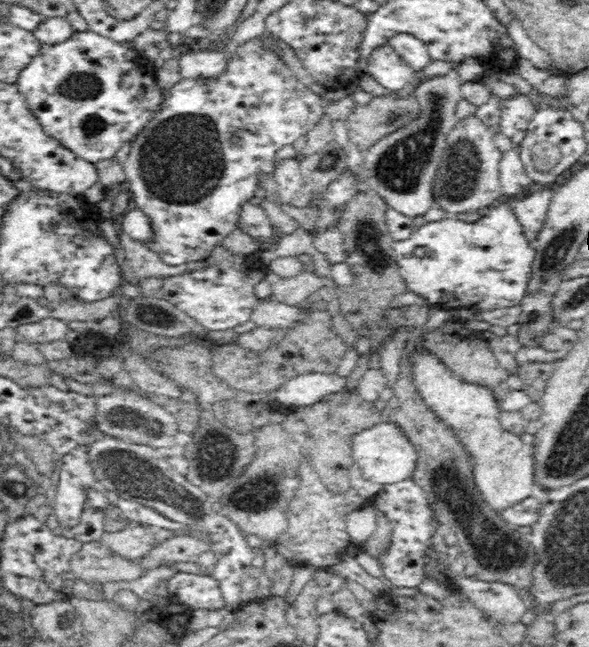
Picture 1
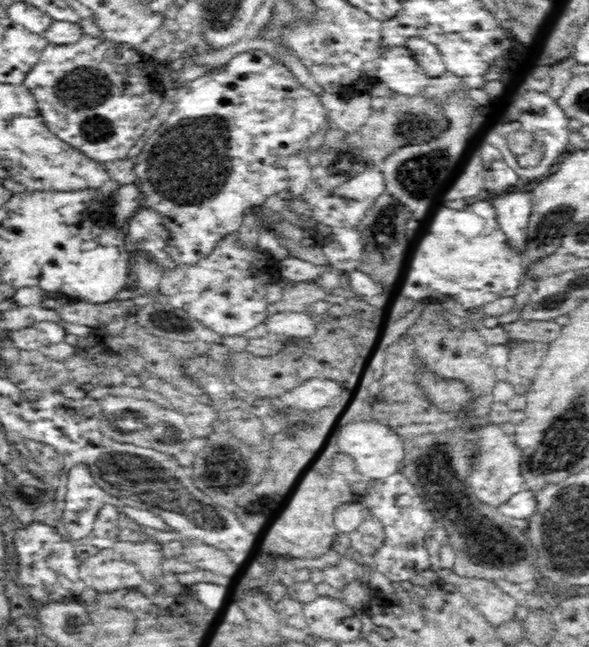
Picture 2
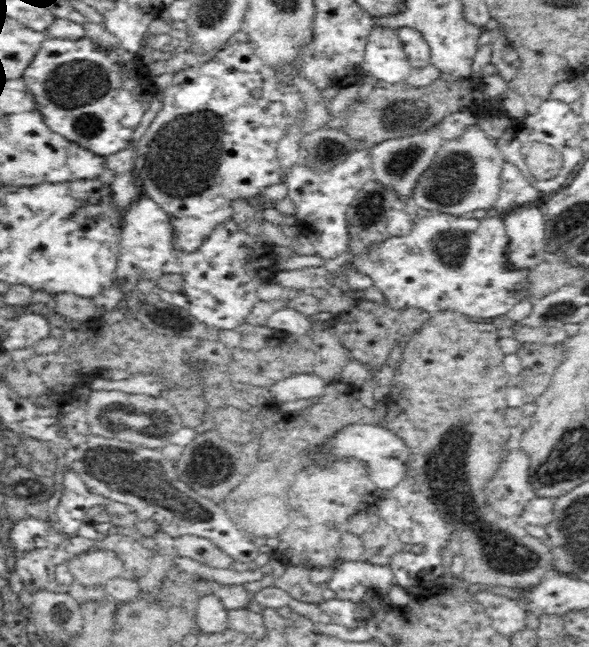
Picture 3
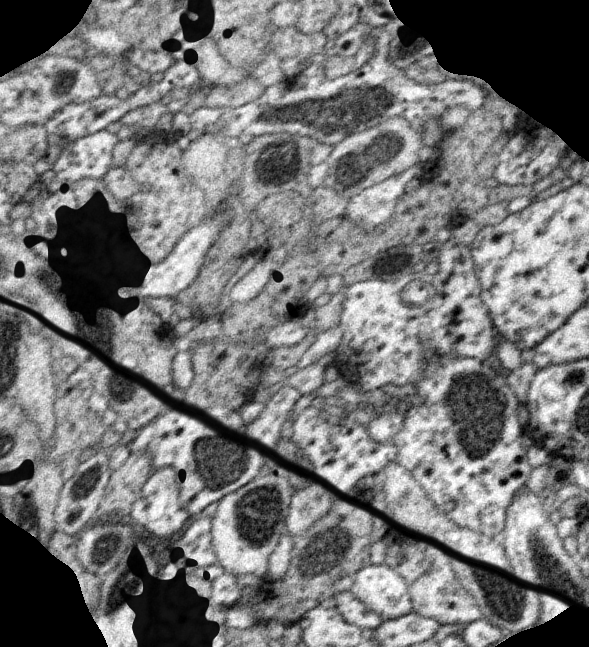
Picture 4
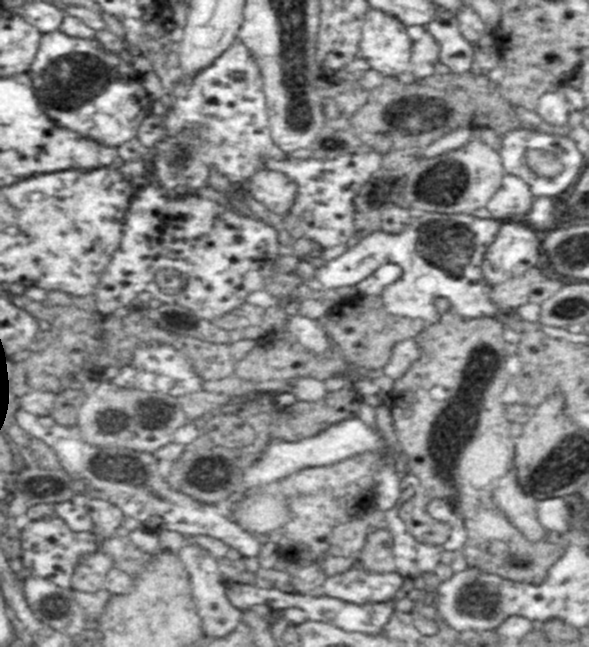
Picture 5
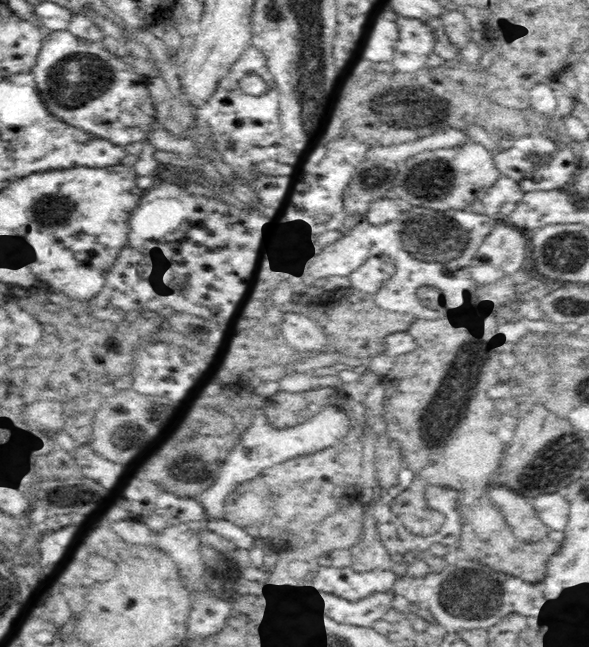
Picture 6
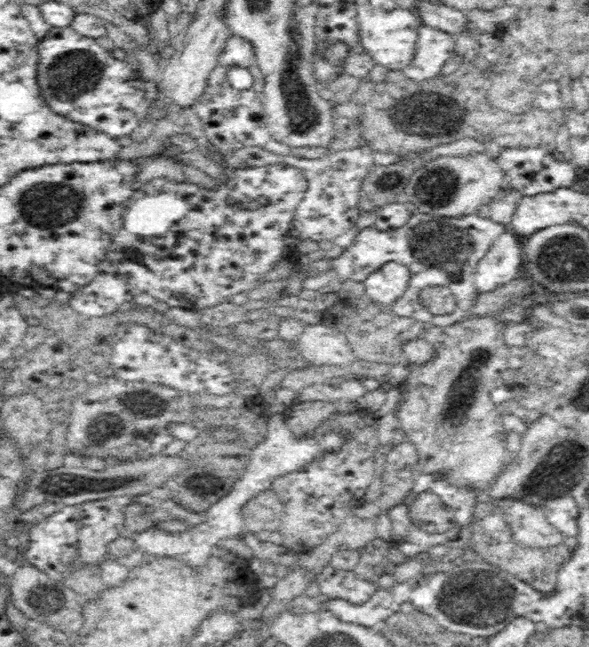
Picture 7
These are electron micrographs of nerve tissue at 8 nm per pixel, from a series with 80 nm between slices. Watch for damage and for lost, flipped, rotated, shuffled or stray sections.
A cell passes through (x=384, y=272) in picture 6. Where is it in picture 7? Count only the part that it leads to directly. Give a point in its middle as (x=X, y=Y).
(x=388, y=285)

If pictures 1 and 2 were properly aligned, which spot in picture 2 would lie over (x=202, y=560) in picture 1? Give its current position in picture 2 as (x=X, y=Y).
(x=217, y=569)

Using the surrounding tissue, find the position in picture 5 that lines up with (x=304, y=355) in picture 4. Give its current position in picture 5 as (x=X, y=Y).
(x=296, y=297)

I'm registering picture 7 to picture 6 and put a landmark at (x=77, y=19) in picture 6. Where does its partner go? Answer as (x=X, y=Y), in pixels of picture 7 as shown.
(x=73, y=17)

